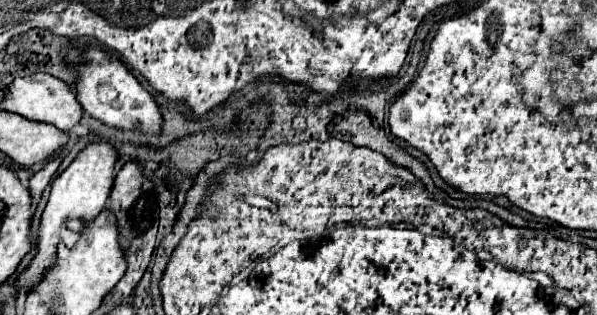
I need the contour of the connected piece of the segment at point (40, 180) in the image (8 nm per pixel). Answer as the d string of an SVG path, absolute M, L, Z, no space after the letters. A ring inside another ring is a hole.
M52 159L52 161L48 161L48 163L46 163L46 167L44 167L42 171L38 171L38 173L30 179L28 189L30 189L30 197L32 197L32 209L34 209L34 207L36 207L36 203L40 201L42 191L46 189L46 185L52 181L52 177L54 177L54 173L56 173L56 169L58 169L58 165L60 165L60 159Z

